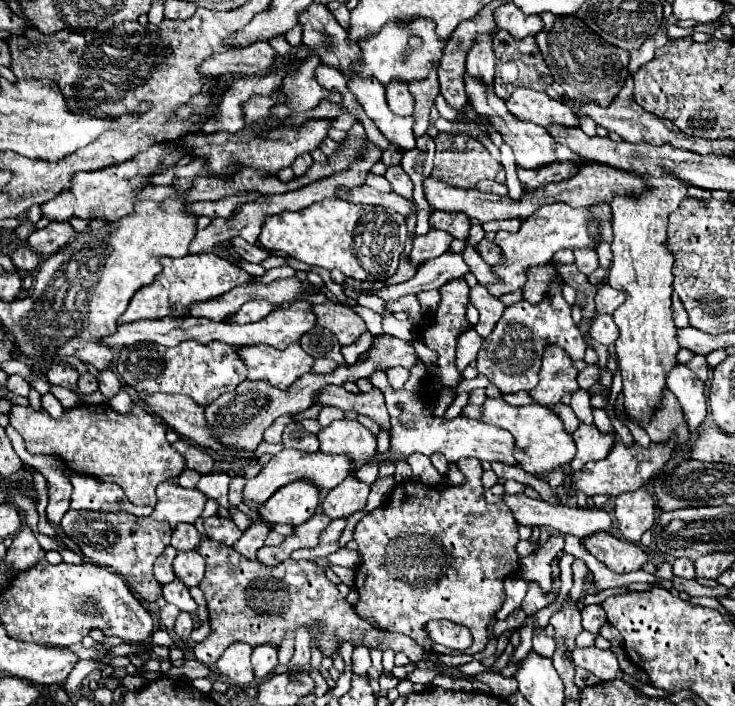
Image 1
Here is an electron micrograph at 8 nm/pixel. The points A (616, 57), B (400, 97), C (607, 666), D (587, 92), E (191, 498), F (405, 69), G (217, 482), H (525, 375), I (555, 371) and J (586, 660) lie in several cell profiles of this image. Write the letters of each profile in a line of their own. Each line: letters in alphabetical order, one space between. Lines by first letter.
A D
B
C J
E
F
G
H
I

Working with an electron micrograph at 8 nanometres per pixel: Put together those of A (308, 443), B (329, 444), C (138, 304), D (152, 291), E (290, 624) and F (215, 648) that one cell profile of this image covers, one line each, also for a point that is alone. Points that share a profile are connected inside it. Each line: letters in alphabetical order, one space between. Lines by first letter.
A
B
C D
E F

